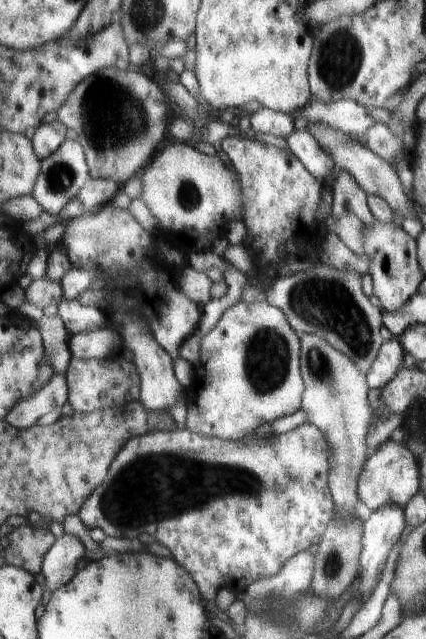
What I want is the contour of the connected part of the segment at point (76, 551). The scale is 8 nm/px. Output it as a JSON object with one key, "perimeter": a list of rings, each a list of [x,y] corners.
{"perimeter":[[[65,533],[56,538],[56,543],[44,556],[43,561],[43,575],[46,585],[51,591],[64,588],[72,580],[71,577],[76,575],[77,561],[83,559],[83,553],[85,553],[85,549],[75,536]]]}

